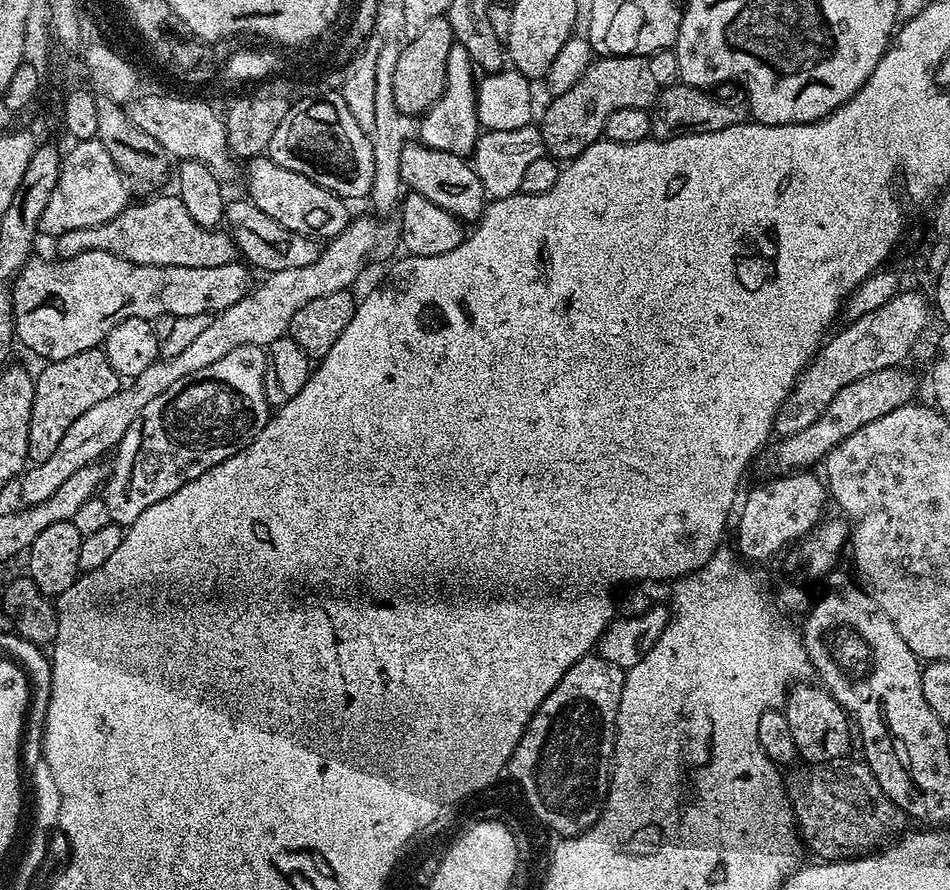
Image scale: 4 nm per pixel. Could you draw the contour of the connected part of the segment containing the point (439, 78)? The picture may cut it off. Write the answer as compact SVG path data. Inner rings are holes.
M438 16L400 48L398 66L394 70L394 106L398 106L403 116L420 118L438 102L447 86L447 59L453 43L450 22Z

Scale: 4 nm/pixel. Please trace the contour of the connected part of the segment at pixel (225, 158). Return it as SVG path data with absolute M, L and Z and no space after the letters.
M155 94L142 96L127 105L128 117L138 130L146 130L158 146L168 151L169 157L177 161L197 160L202 162L212 172L223 174L228 172L234 164L234 157L227 146L227 126L225 117L208 105L207 99L197 100L195 103L183 101L176 96Z

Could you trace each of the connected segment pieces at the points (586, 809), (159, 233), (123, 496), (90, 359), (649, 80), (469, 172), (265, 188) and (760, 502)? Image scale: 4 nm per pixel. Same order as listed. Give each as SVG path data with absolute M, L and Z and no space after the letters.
M598 654L584 656L546 694L542 706L530 718L522 738L518 741L515 763L516 777L523 781L535 804L540 820L547 820L555 825L556 830L575 833L584 828L596 812L603 808L604 798L608 795L608 778L612 771L612 755L616 745L616 719L620 713L622 690L624 689L625 669L614 666L614 662L606 662Z
M176 194L156 196L145 204L129 203L110 222L86 230L70 230L55 244L60 251L57 253L64 258L102 250L142 266L226 266L238 256L236 244L227 231L198 226Z
M238 346L218 362L178 378L174 386L146 402L142 414L114 449L116 461L111 461L108 483L102 489L111 523L132 524L142 510L150 510L154 502L162 502L186 482L206 474L206 470L226 462L226 458L254 442L270 415L264 393L267 361L264 348Z
M91 348L74 358L53 360L43 365L40 376L35 377L34 406L30 414L30 434L28 435L28 459L32 464L41 464L58 450L62 434L74 426L74 418L82 418L90 406L110 398L122 386L122 378L110 366L100 348Z
M609 54L593 59L570 90L551 97L552 105L545 110L544 121L538 124L545 153L560 162L573 160L586 146L603 137L606 118L610 118L614 110L651 109L662 91L662 84L656 81L656 72L648 63L643 56Z
M409 142L404 145L400 159L400 177L404 180L408 192L422 194L422 198L430 198L434 206L442 206L450 214L454 214L461 222L479 221L486 207L486 193L482 182L478 182L478 174L465 157L455 156L446 150L428 148L421 142Z
M266 154L249 159L247 199L262 210L262 214L270 214L278 226L286 230L294 230L303 236L310 236L320 242L333 240L342 230L346 230L350 213L349 205L341 197L334 195L330 190L310 182L302 174L294 174L294 170L286 170L286 166L278 166Z
M801 470L776 474L750 493L740 512L736 530L737 551L750 556L764 556L792 536L800 535L826 505L826 484L815 471Z

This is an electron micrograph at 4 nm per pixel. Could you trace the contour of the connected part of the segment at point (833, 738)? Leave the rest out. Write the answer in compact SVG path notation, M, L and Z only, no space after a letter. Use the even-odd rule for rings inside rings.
M801 682L789 688L782 711L789 722L797 757L801 761L804 759L805 765L843 761L851 753L848 751L851 750L852 744L854 748L854 728L850 717L843 706L828 693L827 688L814 682Z

